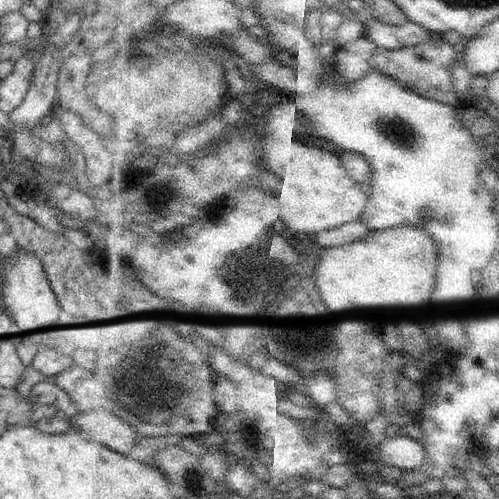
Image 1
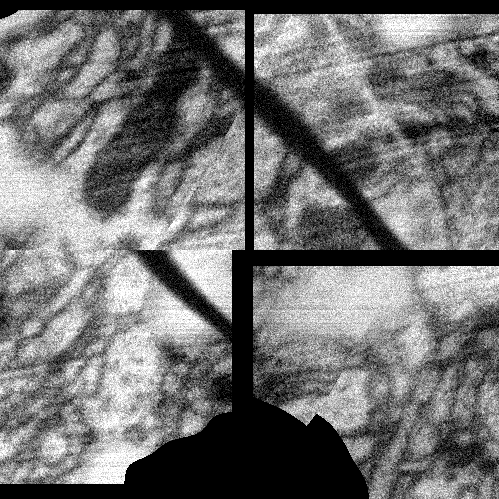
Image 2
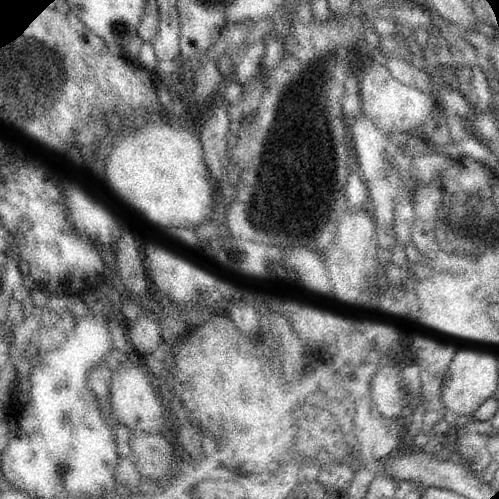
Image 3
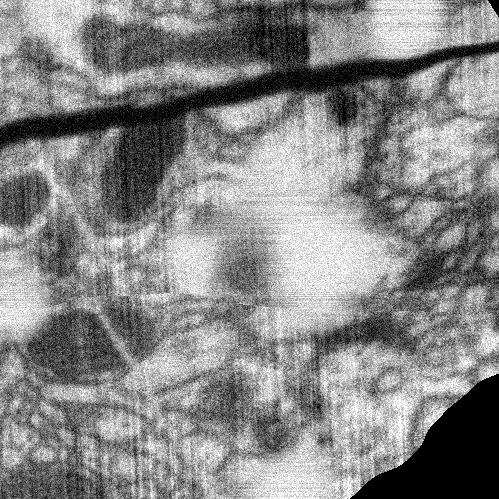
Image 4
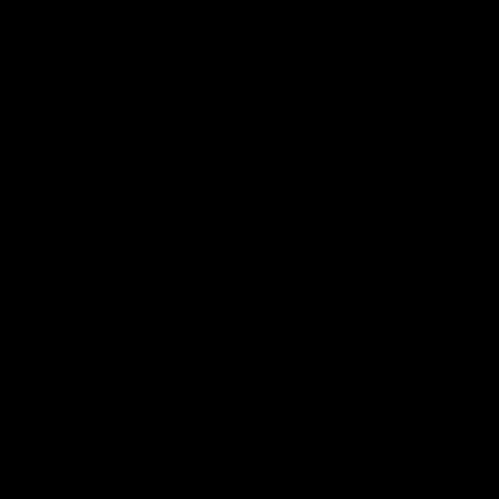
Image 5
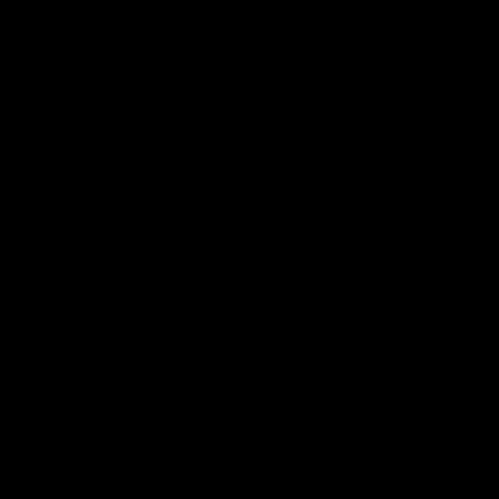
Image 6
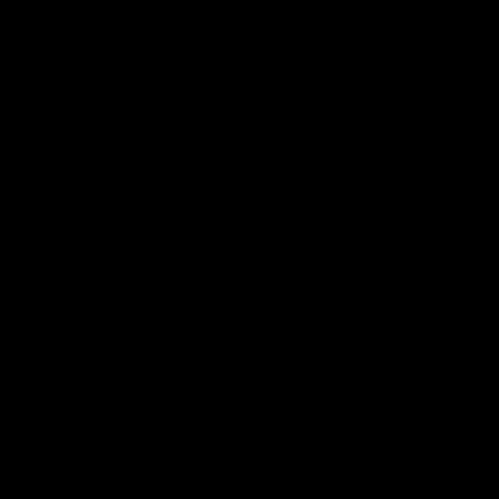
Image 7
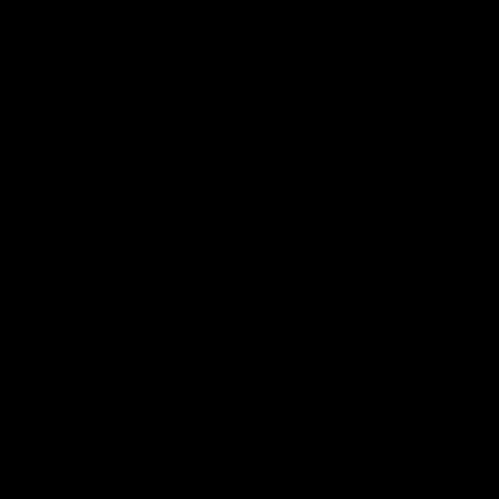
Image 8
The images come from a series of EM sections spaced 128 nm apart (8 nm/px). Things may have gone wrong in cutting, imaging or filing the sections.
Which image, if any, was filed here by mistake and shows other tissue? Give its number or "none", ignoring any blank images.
none

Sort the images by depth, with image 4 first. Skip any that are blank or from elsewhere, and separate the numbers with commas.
4, 2, 1, 3

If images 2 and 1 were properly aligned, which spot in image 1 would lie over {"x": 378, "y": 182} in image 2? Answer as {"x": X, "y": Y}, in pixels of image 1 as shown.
{"x": 153, "y": 220}

